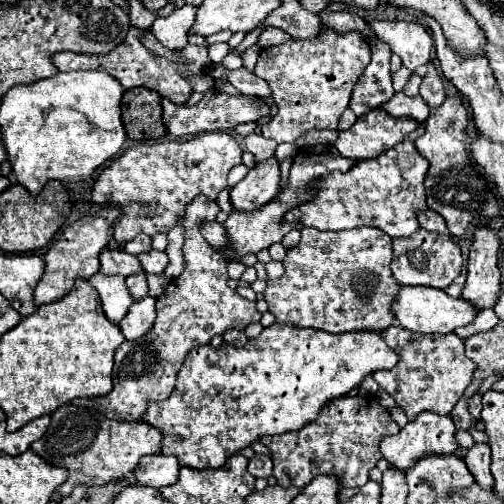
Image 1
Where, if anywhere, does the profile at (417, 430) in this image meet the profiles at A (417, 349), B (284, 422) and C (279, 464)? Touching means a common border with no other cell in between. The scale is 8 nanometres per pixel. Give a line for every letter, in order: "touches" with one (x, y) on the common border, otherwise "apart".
A: touches (429, 411)
B: apart
C: touches (382, 438)

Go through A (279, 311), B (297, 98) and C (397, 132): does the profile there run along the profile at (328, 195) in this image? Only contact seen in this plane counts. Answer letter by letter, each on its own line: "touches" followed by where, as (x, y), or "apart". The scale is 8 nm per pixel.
A: touches (350, 228)
B: apart
C: touches (382, 152)

